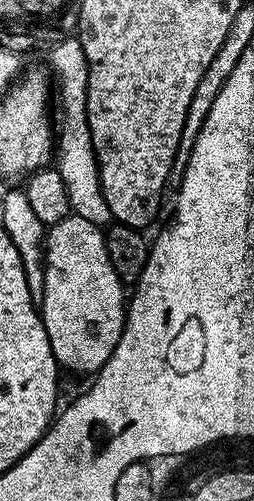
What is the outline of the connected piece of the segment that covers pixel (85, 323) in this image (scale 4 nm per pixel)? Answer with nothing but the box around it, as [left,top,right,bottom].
[41,214,125,372]

